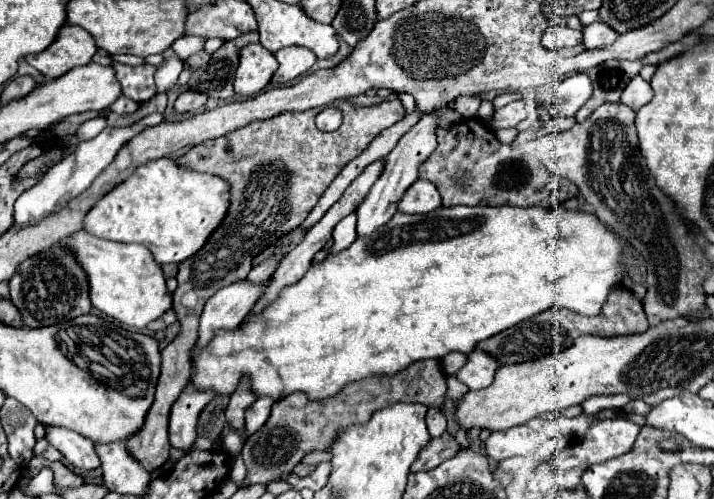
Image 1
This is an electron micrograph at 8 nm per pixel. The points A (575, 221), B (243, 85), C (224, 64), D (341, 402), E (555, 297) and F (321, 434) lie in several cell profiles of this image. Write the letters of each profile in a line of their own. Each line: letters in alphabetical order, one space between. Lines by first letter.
A E
B
C
D F

